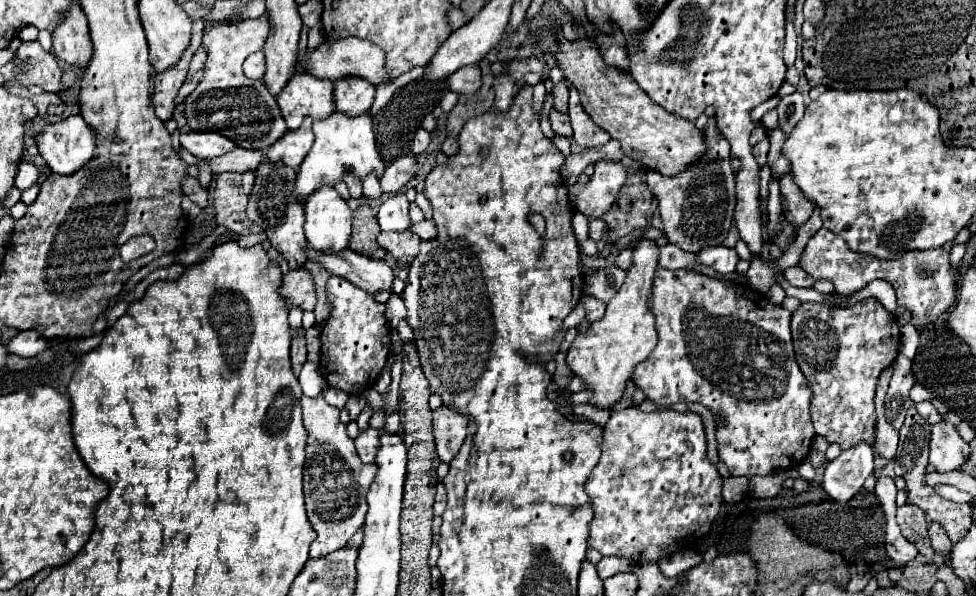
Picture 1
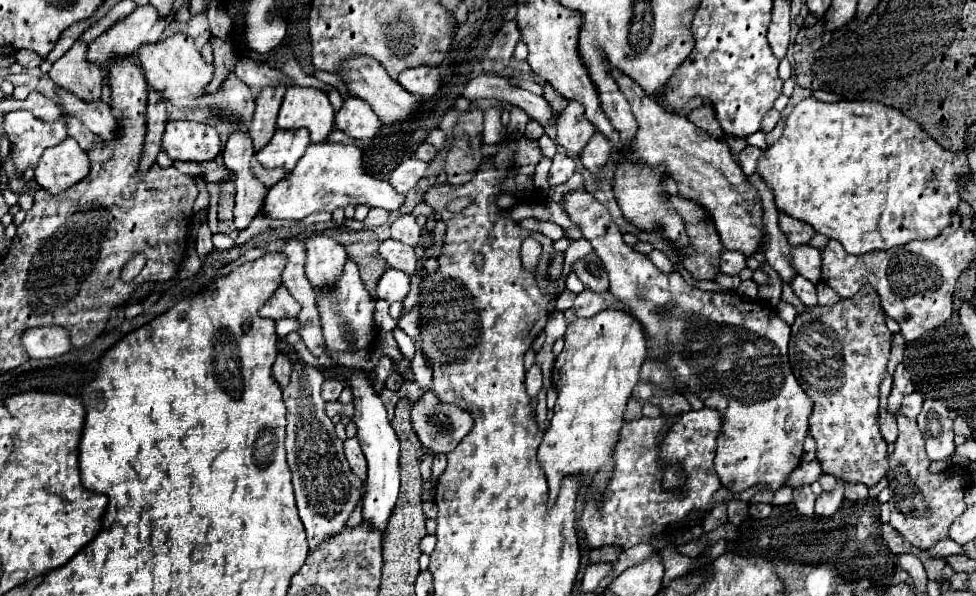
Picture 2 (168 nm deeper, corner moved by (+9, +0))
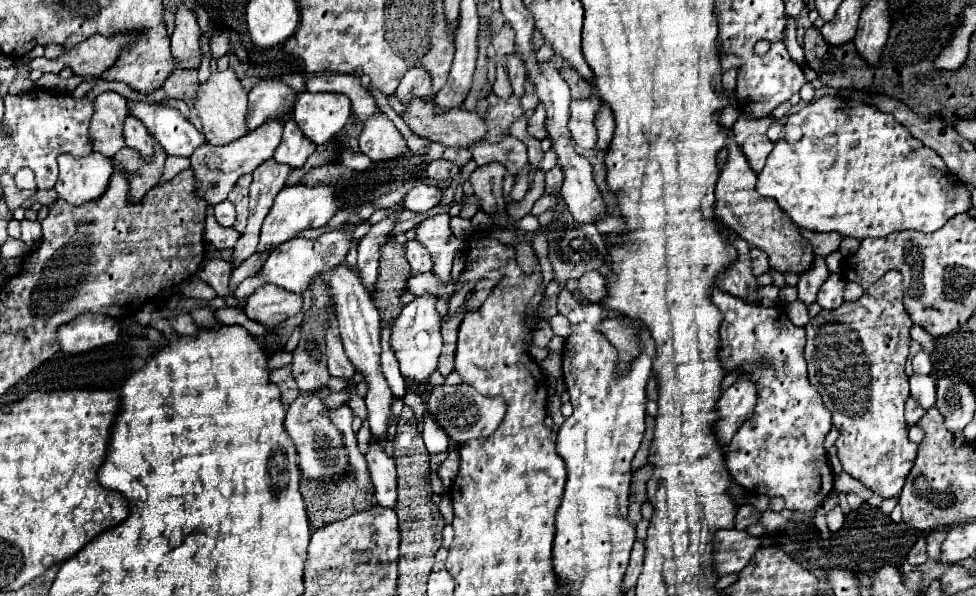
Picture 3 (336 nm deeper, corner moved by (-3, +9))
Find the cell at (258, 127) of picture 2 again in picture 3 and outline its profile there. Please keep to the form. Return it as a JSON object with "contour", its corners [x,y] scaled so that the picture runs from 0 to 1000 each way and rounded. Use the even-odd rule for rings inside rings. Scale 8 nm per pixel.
{"contour":[[[279,196],[279,203],[273,203],[270,210],[266,210],[266,216],[256,220],[254,227],[246,230],[244,237],[238,237],[236,243],[230,243],[230,247],[207,243],[205,250],[201,250],[195,263],[195,270],[197,270],[197,284],[201,290],[205,327],[213,341],[219,341],[219,344],[230,337],[234,331],[234,324],[238,320],[238,314],[242,310],[244,297],[248,297],[250,290],[258,290],[266,273],[270,273],[273,267],[279,263],[281,250],[287,243],[289,210],[293,200],[297,200],[297,196],[287,196],[287,200]]]}

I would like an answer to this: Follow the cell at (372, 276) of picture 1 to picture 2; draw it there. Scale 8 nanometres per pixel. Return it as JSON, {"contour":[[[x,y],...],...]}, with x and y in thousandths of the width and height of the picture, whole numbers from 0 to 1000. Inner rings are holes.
{"contour":[[[402,450],[393,456],[393,466],[389,466],[385,480],[385,497],[395,507],[412,507],[418,490],[420,490],[418,460],[410,453],[402,453]]]}

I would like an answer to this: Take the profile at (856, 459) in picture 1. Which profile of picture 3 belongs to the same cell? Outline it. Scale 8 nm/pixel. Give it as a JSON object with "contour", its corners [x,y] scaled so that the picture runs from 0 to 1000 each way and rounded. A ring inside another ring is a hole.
{"contour":[[[857,847],[852,857],[848,857],[846,864],[846,874],[848,874],[848,884],[850,891],[859,891],[865,878],[865,861],[863,861],[863,847]]]}

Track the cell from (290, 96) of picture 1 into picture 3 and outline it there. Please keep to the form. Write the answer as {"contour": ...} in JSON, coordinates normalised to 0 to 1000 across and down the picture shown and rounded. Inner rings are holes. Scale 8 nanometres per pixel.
{"contour":[[[309,153],[303,163],[299,200],[311,227],[324,240],[338,240],[350,220],[359,193],[359,166],[350,156],[318,156]]]}

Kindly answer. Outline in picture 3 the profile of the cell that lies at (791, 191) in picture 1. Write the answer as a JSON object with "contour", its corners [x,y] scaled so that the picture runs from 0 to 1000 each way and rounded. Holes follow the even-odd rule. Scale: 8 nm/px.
{"contour":[[[820,384],[820,391],[832,411],[834,428],[842,428],[842,431],[857,421],[861,411],[861,401],[863,401],[859,391],[832,391],[828,384]]]}

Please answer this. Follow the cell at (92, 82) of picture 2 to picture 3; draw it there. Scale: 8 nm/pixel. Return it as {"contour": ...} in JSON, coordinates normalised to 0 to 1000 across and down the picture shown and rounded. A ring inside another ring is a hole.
{"contour":[[[107,153],[96,166],[96,193],[92,203],[94,250],[115,263],[127,247],[125,206],[131,193],[131,176],[119,153]]]}

